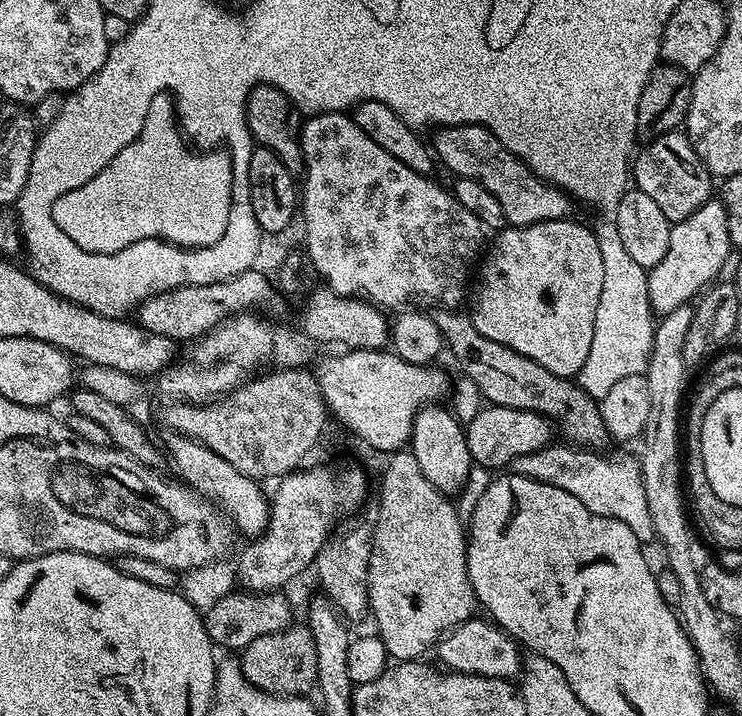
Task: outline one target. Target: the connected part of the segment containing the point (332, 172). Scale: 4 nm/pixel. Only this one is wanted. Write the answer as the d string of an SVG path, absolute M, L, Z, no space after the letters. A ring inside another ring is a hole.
M317 112L309 115L303 121L300 130L300 145L304 155L304 175L302 177L302 225L304 227L304 243L306 249L307 263L316 267L316 272L321 276L323 283L332 292L337 292L339 296L355 296L361 300L367 300L370 304L375 304L381 310L399 309L407 300L429 300L432 306L443 306L445 308L456 308L464 300L464 287L468 284L468 275L473 275L474 265L477 263L480 252L480 239L486 235L485 229L470 214L470 210L462 207L462 202L458 202L455 196L447 187L443 188L440 184L435 184L429 175L423 172L410 170L394 154L382 150L374 138L356 125L351 115L343 112Z

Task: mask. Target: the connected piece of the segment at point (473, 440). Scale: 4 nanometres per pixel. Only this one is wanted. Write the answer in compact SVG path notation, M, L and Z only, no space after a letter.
M497 404L482 407L472 420L467 421L464 430L473 465L480 465L489 470L507 469L514 462L514 458L522 458L522 454L549 447L554 440L552 432L554 436L554 425L546 417L536 412L514 410Z

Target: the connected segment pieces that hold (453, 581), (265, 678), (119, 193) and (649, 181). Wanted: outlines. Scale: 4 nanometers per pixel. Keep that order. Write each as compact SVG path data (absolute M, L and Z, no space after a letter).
M410 450L393 452L387 457L384 477L380 480L380 505L372 530L369 562L368 607L376 619L375 631L393 661L419 660L445 634L462 622L473 619L478 601L468 573L468 537L466 527L458 522L456 505L444 493L430 486Z
M300 622L300 624L293 623L291 626L278 630L274 634L262 634L262 638L254 638L254 642L250 642L250 646L246 646L239 653L238 659L240 662L240 669L242 674L250 681L256 688L261 688L263 692L274 692L277 696L302 696L307 697L308 691L311 693L316 687L316 679L318 678L318 654L314 651L314 634L310 634L307 623Z
M159 92L154 102L150 102L150 110L138 138L123 148L101 172L94 174L90 182L62 194L62 198L54 202L52 217L58 230L82 246L82 250L114 254L143 240L164 240L180 248L205 248L226 234L232 205L232 157L224 150L191 152L184 145L178 108L172 105L172 100L169 93Z
M677 130L675 132L667 132L661 136L655 136L653 140L647 141L643 147L644 149L641 152L639 149L635 153L634 159L630 164L630 176L634 181L635 191L646 194L660 207L662 214L666 214L666 218L670 221L675 222L690 218L690 214L694 214L694 210L701 208L713 195L712 183L714 183L714 177L702 162L702 158L698 158L687 131Z

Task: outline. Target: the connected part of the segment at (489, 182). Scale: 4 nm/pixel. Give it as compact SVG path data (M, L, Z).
M459 124L453 128L441 128L435 135L437 135L436 148L434 144L435 159L439 163L441 160L453 172L453 177L465 176L482 182L482 186L486 186L486 190L490 190L490 194L494 194L494 198L498 198L498 202L502 202L502 214L506 214L509 225L525 228L528 224L537 224L543 220L563 220L569 215L569 193L565 192L563 188L558 188L554 184L541 180L539 176L535 176L528 169L527 164L522 163L510 150L506 150L506 146L502 146L502 142L498 142L498 138L490 129L484 128L481 124Z

